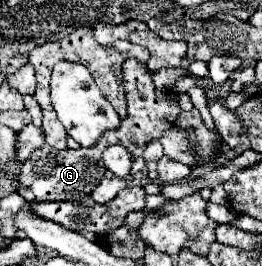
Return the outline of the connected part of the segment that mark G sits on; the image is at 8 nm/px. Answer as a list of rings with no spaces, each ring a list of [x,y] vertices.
[[[102,135],[100,141],[90,149],[64,149],[56,151],[50,145],[42,145],[32,151],[32,155],[24,161],[22,171],[18,175],[18,193],[30,201],[30,203],[42,203],[42,201],[66,201],[66,199],[82,199],[88,197],[94,187],[102,181],[102,175],[106,173],[106,167],[102,163],[102,151],[104,147],[112,145],[114,141],[106,141],[108,135]]]

